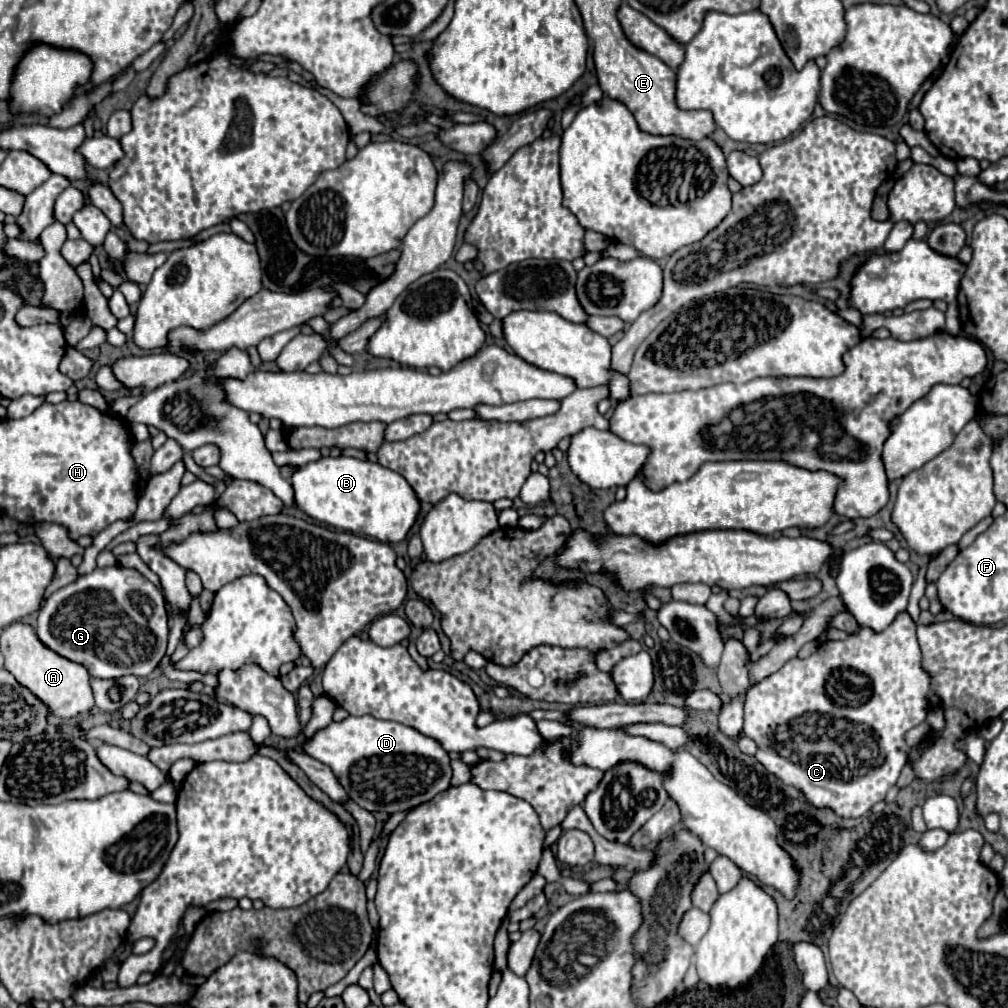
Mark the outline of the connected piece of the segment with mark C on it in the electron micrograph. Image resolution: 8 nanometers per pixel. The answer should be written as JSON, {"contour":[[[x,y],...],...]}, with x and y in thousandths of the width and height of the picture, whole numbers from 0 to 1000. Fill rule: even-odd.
{"contour":[[[896,606],[896,608],[892,608],[892,612],[888,612],[888,616],[876,628],[868,628],[866,624],[852,624],[850,630],[842,630],[836,636],[818,636],[811,642],[811,646],[807,650],[803,650],[799,654],[787,652],[771,668],[745,680],[739,688],[739,729],[751,737],[749,753],[763,767],[773,771],[779,779],[789,779],[789,783],[793,783],[797,787],[797,791],[801,791],[803,799],[809,799],[811,803],[820,801],[830,811],[836,811],[836,813],[850,813],[850,811],[858,809],[868,797],[876,795],[880,785],[890,777],[890,771],[898,759],[898,747],[902,743],[896,733],[898,725],[916,717],[916,713],[920,709],[918,701],[920,701],[920,691],[922,691],[922,670],[914,662],[914,644],[912,644],[910,632],[908,632],[908,622],[910,620],[904,614],[904,610],[900,606]],[[834,747],[836,747],[836,763],[832,763],[832,759],[830,759],[830,753],[834,751]],[[844,751],[850,753],[850,765],[848,765],[848,761],[846,761],[846,765],[840,761]]]}

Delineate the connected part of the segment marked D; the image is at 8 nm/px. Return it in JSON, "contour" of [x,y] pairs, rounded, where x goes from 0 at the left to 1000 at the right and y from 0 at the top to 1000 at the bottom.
{"contour":[[[368,709],[344,711],[342,715],[336,717],[330,715],[326,721],[314,725],[309,735],[303,735],[301,745],[313,751],[314,755],[322,757],[332,767],[334,775],[344,785],[344,789],[366,807],[380,805],[384,809],[390,809],[394,805],[404,805],[422,795],[428,795],[434,787],[445,783],[449,769],[445,747],[436,739],[436,735],[432,735],[430,731],[420,731],[420,727],[400,717],[378,715]]]}

